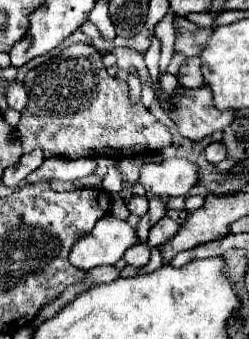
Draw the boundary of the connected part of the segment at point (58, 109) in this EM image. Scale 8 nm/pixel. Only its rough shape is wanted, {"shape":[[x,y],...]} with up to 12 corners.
{"shape":[[86,43],[24,77],[24,151],[132,157],[172,145]]}

